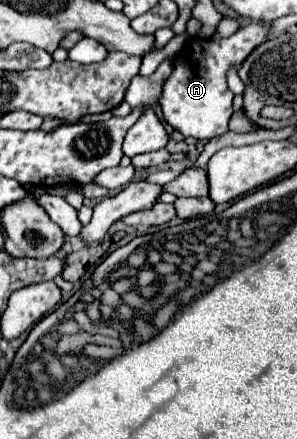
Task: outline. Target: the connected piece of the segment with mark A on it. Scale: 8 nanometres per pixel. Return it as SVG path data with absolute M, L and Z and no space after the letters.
M251 23L221 41L191 39L181 51L181 57L185 59L175 59L175 69L165 81L163 93L159 97L165 121L185 137L207 141L225 135L233 115L233 93L227 89L225 75L231 65L239 67L259 43L267 41L267 29L267 25Z

